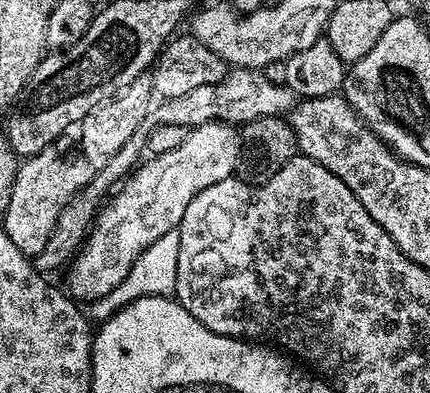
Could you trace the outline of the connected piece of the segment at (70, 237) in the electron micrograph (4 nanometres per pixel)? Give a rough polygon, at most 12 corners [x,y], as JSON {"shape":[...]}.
{"shape":[[260,69],[154,105],[111,162],[60,212],[38,271],[88,235],[101,198],[138,165],[155,126],[241,126],[286,115],[299,97]]}

